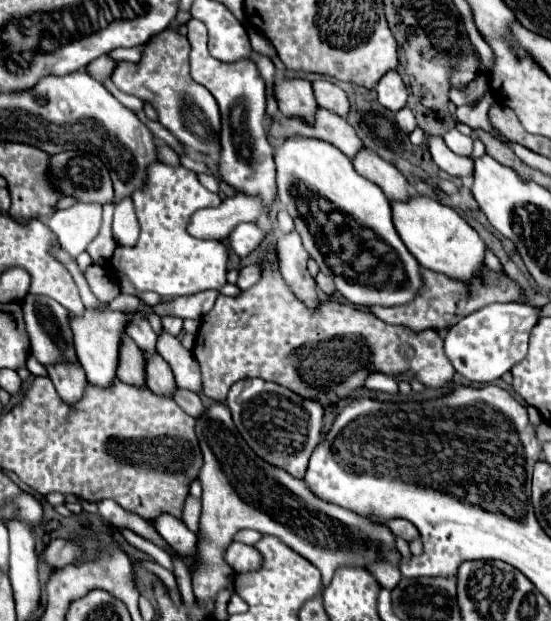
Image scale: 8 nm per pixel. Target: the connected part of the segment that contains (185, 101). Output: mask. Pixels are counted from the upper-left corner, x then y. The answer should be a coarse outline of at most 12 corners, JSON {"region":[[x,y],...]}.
{"region":[[168,28],[112,82],[150,102],[184,146],[218,156],[218,102]]}

